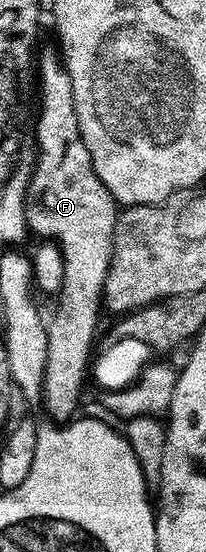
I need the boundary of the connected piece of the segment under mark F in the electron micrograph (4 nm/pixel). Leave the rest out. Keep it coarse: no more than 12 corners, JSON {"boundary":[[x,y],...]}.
{"boundary":[[60,54],[41,55],[28,230],[61,248],[43,411],[78,414],[119,204],[81,136]]}

